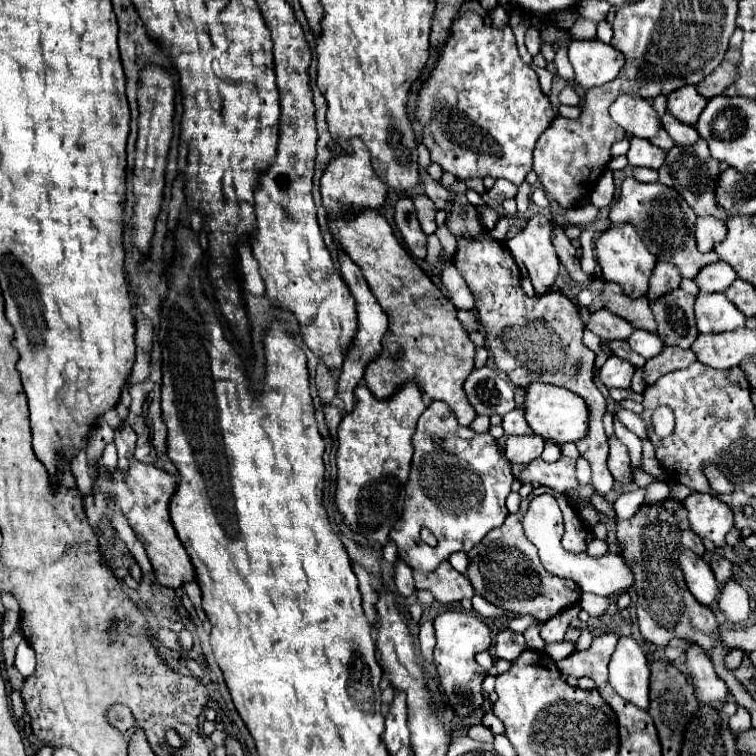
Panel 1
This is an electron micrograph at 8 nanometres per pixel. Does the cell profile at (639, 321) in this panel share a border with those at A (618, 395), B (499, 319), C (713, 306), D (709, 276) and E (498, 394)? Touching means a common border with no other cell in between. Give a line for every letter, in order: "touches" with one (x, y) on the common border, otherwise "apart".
A: apart
B: apart
C: apart
D: apart
E: apart

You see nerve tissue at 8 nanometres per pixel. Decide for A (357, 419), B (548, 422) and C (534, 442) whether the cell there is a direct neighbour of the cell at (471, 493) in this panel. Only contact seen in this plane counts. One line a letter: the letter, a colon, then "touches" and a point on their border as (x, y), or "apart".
A: touches (409, 469)
B: apart
C: touches (506, 458)

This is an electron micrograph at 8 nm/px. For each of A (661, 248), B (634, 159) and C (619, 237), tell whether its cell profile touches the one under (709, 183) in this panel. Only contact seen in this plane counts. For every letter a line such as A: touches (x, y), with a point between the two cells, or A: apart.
A: touches (680, 195)
B: touches (663, 160)
C: apart

